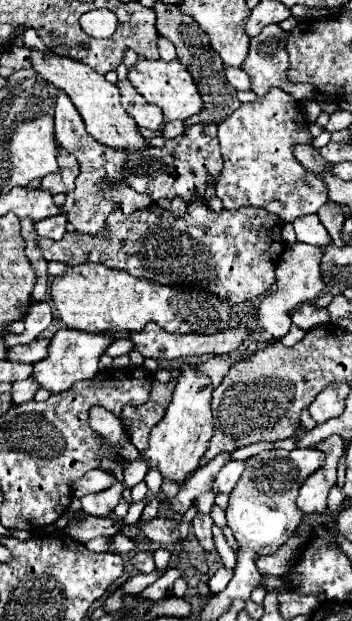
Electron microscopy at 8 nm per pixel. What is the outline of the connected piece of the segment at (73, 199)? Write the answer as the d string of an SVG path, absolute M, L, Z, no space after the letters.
M58 91L56 113L54 113L54 141L60 149L76 155L76 159L82 165L82 173L76 179L76 189L66 195L66 203L62 207L62 209L66 209L68 221L76 227L78 233L88 233L88 235L100 233L104 229L104 219L108 217L108 211L112 211L112 207L120 207L124 213L132 213L132 211L136 211L136 207L148 207L152 203L146 195L132 191L122 181L120 167L126 157L126 151L108 149L102 143L98 143L96 139L92 139L86 133L80 113L72 105L72 101L64 95L64 91Z

